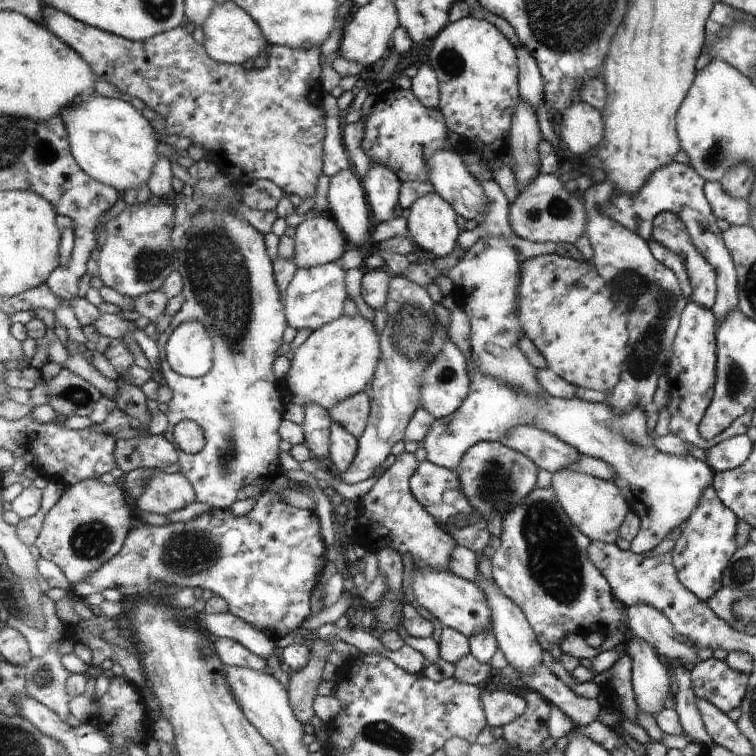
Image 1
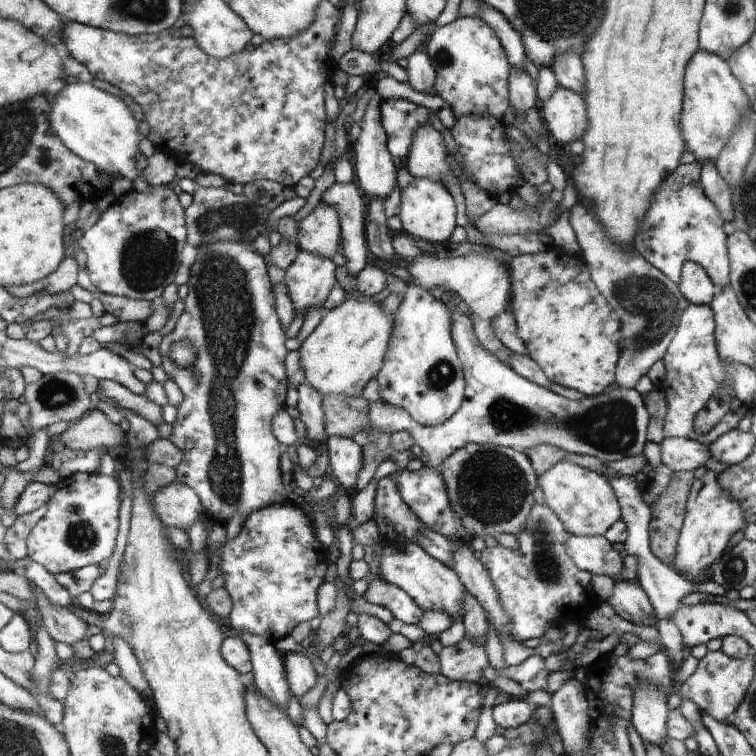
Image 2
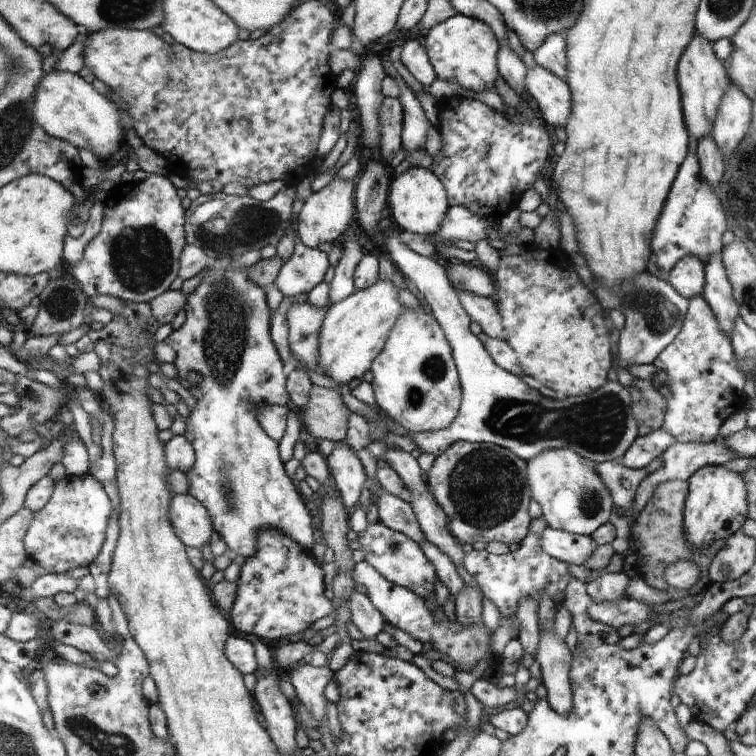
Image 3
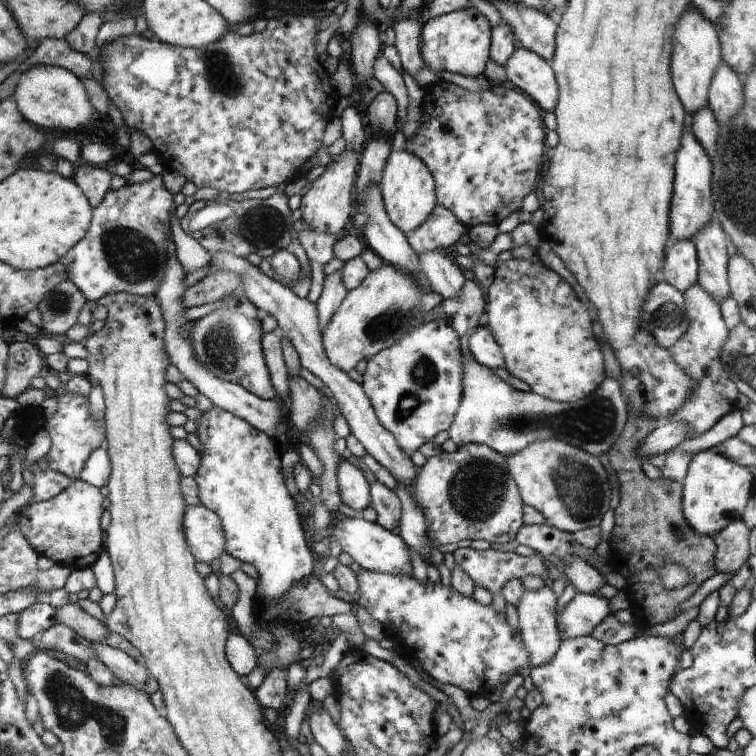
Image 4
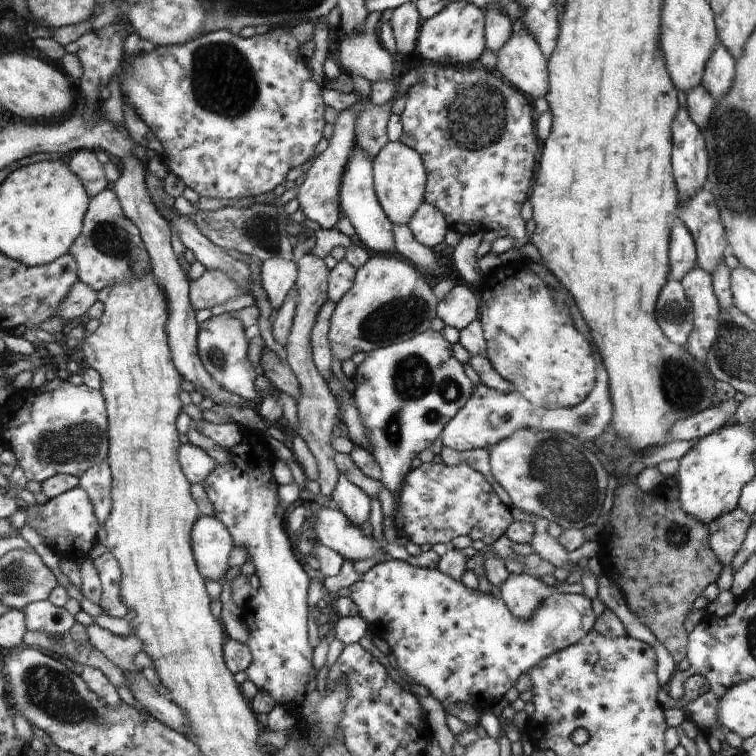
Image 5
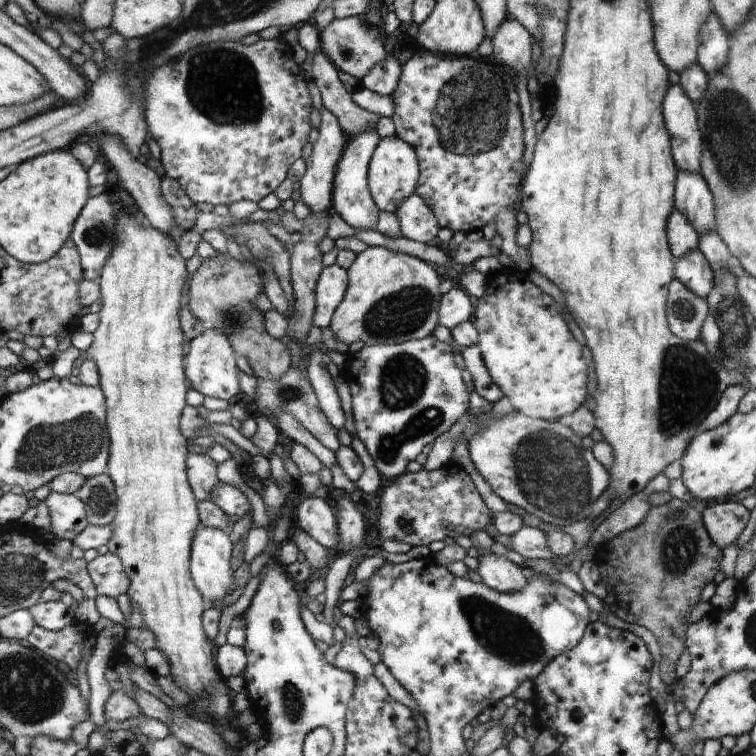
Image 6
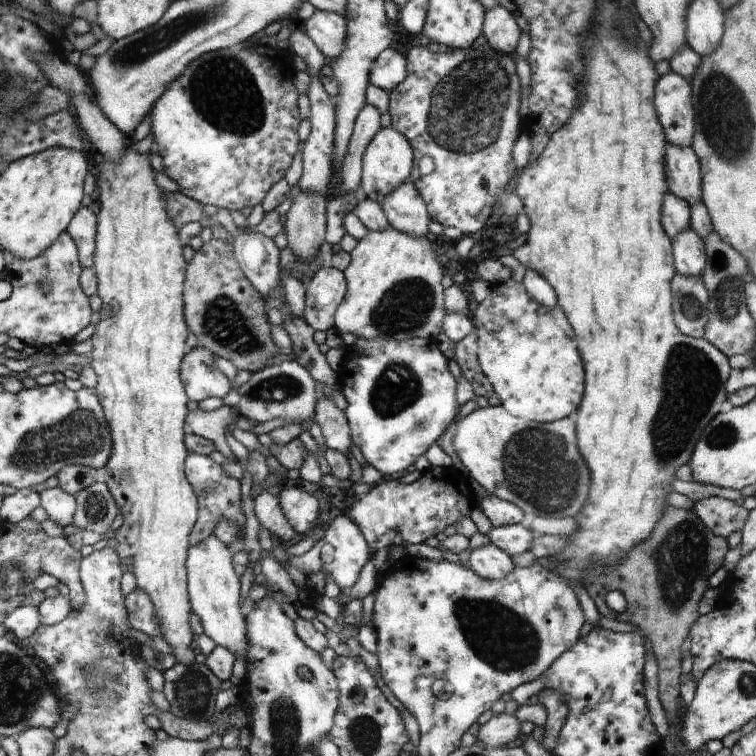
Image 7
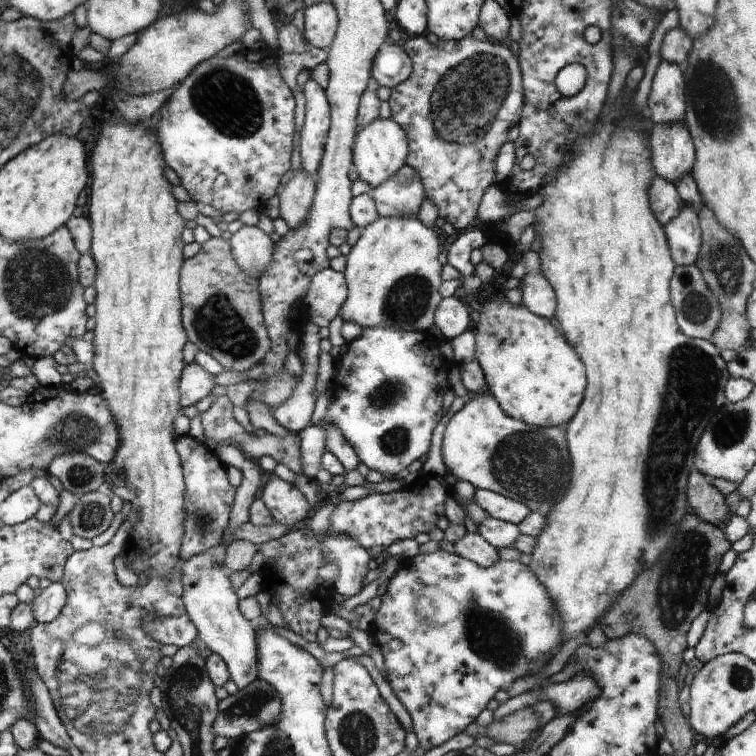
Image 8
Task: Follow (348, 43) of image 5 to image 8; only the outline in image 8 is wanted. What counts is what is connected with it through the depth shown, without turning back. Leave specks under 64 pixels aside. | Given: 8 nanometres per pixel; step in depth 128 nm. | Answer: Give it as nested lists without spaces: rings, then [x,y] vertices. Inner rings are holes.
[[[318,3],[307,7],[303,36],[310,46],[328,50],[336,36],[339,18],[332,3]]]

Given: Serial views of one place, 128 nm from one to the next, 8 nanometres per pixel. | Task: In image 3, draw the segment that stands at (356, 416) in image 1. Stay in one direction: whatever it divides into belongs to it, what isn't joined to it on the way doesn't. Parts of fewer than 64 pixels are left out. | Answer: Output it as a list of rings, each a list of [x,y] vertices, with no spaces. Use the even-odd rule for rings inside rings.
[[[313,385],[310,392],[307,407],[299,412],[303,425],[317,439],[345,442],[350,411],[339,389]]]

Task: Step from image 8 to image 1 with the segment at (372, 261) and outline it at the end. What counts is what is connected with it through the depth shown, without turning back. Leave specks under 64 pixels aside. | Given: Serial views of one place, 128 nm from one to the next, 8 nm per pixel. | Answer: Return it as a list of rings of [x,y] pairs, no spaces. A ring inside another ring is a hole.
[[[360,314],[353,318],[342,315],[310,333],[310,336],[294,353],[284,380],[289,389],[288,392],[292,396],[292,401],[298,406],[318,405],[329,411],[344,399],[363,392],[366,384],[372,382],[374,374],[376,374],[380,356],[380,336],[376,334],[373,323],[365,320]]]

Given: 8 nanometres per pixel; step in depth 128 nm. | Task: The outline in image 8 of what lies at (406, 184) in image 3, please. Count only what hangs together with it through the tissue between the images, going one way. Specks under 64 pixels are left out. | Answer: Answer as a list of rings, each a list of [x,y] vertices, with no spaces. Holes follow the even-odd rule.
[[[379,116],[357,133],[356,144],[353,146],[353,168],[361,180],[375,189],[390,177],[396,176],[402,166],[406,165],[408,156],[409,141],[405,130],[392,118],[384,120]]]

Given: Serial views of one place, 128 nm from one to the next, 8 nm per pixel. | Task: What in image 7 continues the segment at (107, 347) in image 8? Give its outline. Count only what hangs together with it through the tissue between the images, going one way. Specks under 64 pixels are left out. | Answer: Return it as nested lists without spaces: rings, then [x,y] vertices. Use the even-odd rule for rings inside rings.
[[[128,147],[122,162],[116,164],[106,160],[101,163],[102,172],[98,174],[95,193],[97,238],[92,266],[97,276],[101,307],[88,359],[97,374],[94,389],[104,407],[113,439],[112,456],[102,470],[101,478],[123,516],[122,526],[107,540],[108,547],[117,550],[125,569],[136,578],[137,587],[150,597],[169,653],[177,663],[191,665],[196,654],[190,648],[194,631],[190,628],[192,603],[189,601],[185,562],[188,560],[189,536],[200,516],[200,503],[184,468],[188,456],[184,446],[184,425],[186,414],[189,414],[186,406],[189,396],[186,396],[185,385],[180,380],[180,362],[184,362],[184,342],[188,338],[183,303],[186,260],[182,256],[178,230],[166,214],[163,192],[154,181],[154,170],[147,156]]]

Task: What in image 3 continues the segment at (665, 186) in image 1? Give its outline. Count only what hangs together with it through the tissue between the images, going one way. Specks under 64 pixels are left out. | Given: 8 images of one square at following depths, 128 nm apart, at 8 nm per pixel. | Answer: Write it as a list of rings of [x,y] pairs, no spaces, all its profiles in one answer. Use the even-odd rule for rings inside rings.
[[[690,154],[678,170],[652,232],[646,270],[666,281],[674,265],[685,257],[692,256],[704,264],[708,263],[713,255],[724,250],[722,236],[727,229],[728,217],[725,215],[724,205],[717,198],[712,184],[706,180],[700,160],[696,155]]]

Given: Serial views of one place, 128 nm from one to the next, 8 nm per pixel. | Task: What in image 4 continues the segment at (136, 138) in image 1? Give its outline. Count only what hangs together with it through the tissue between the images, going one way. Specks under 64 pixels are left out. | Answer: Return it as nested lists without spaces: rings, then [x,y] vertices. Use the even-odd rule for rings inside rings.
[[[38,65],[22,72],[14,93],[14,98],[18,101],[20,110],[25,114],[25,117],[33,123],[33,125],[40,126],[40,128],[52,128],[52,130],[80,133],[81,130],[88,130],[88,128],[95,128],[92,134],[96,132],[96,110],[88,100],[88,94],[82,86],[82,82],[74,76],[73,71],[68,72],[68,69],[54,68],[54,66]]]

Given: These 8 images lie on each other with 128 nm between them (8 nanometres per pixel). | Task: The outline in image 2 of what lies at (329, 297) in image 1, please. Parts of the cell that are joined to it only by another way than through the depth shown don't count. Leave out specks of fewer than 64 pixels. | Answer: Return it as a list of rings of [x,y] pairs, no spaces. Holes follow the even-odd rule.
[[[299,250],[283,279],[295,316],[305,316],[314,306],[323,306],[337,281],[336,266],[330,258]]]

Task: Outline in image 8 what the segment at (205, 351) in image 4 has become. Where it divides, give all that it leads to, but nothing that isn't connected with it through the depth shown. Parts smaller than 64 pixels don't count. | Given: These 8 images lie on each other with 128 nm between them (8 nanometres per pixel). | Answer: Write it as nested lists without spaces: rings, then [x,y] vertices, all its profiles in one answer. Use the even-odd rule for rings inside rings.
[[[196,361],[186,365],[181,378],[181,403],[183,408],[195,405],[199,400],[208,396],[216,386],[214,375],[204,370]]]

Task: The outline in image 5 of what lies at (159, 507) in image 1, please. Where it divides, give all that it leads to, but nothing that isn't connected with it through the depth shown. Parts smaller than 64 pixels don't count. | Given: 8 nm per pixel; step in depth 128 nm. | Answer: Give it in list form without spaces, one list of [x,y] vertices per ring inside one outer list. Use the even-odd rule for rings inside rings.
[[[200,514],[192,530],[192,547],[204,578],[218,581],[225,576],[234,546],[232,534],[221,519]]]

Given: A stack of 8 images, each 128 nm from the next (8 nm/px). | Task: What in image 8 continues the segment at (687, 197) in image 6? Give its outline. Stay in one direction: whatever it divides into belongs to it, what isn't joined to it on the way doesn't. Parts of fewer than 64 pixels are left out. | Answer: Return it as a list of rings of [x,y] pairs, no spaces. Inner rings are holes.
[[[684,122],[658,124],[650,132],[650,146],[654,150],[654,168],[658,176],[672,184],[685,174],[692,174],[696,164],[696,144]]]

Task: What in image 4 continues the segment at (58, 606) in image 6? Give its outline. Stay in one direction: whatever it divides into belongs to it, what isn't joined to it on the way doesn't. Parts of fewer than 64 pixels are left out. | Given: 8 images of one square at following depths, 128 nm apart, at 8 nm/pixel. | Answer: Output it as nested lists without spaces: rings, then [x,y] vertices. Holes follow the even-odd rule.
[[[47,601],[34,603],[20,615],[18,634],[23,639],[40,636],[57,622],[56,609]]]

